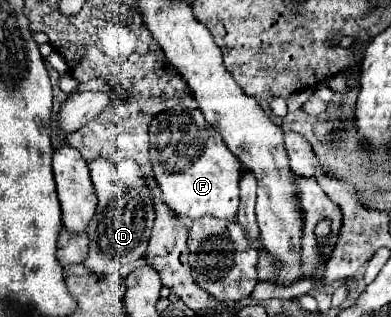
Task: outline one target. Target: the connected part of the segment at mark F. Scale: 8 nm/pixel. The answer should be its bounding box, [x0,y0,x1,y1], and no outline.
[149,111,239,219]

